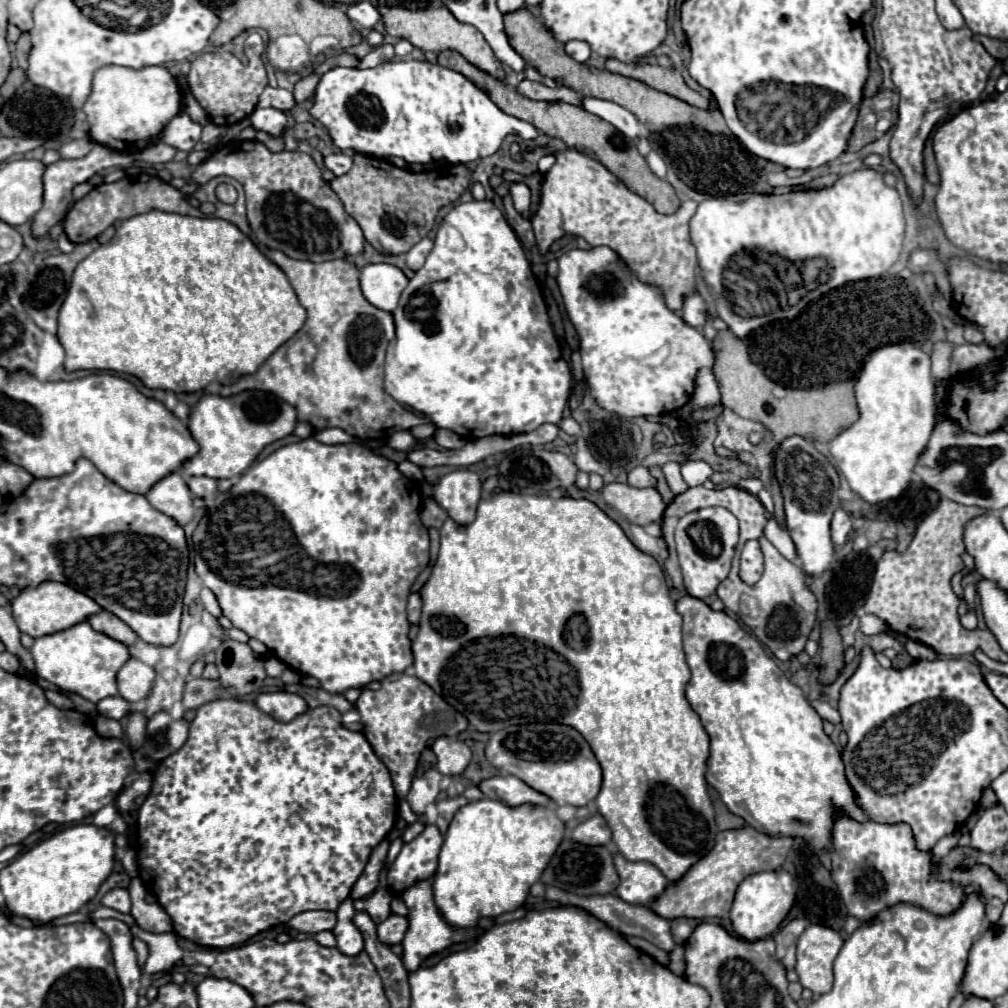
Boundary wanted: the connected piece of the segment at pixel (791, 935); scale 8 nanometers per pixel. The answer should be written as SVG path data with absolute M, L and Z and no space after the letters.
M792 919L774 935L776 957L778 961L782 961L786 969L792 969L796 965L796 943L800 933L806 929L806 925L808 923L804 919Z

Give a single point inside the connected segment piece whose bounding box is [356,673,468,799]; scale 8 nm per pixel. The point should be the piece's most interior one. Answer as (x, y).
(399, 719)

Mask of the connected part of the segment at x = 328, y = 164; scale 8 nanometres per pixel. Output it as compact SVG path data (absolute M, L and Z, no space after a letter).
M330 153L324 157L324 167L330 169L334 175L344 175L352 167L352 157L346 153Z

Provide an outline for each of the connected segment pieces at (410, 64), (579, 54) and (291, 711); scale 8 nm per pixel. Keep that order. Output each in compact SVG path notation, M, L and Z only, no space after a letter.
M414 59L388 61L372 69L334 67L326 71L316 85L310 115L328 131L334 147L338 149L354 149L384 159L402 157L408 163L430 163L438 159L446 159L450 163L470 163L494 155L508 133L526 141L540 137L540 131L532 123L500 111L490 97L464 75L436 63Z
M568 41L566 43L566 53L576 61L586 63L588 57L590 57L590 45L586 45L586 41Z
M286 691L262 693L256 697L256 705L276 721L292 721L294 717L302 715L308 709L306 701L300 695Z

